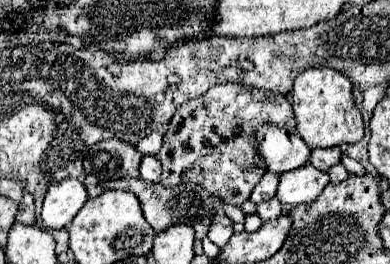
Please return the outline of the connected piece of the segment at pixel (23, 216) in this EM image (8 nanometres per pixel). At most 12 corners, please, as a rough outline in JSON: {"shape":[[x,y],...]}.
{"shape":[[25,192],[19,202],[17,222],[33,224],[33,198]]}

